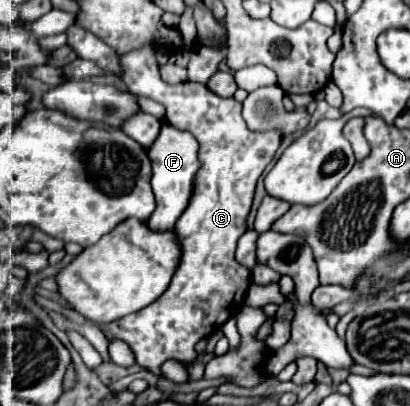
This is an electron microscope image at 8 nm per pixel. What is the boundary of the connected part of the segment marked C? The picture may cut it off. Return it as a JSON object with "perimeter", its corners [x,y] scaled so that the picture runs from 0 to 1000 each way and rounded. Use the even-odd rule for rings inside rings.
{"perimeter":[[[295,138],[295,167],[295,197],[320,232],[344,232],[398,256],[407,300],[466,325],[485,345],[490,414],[471,443],[461,507],[427,552],[446,626],[417,704],[373,749],[251,808],[261,833],[295,833],[324,857],[344,906],[388,926],[393,897],[412,882],[437,892],[476,887],[476,847],[490,833],[510,833],[593,759],[612,670],[573,645],[573,606],[602,567],[598,537],[617,498],[627,438],[676,374],[685,330],[676,320],[612,325],[588,286],[588,251],[568,236],[544,241],[500,207],[461,197],[427,212],[407,202],[354,202],[354,177],[315,177],[315,138]]]}

